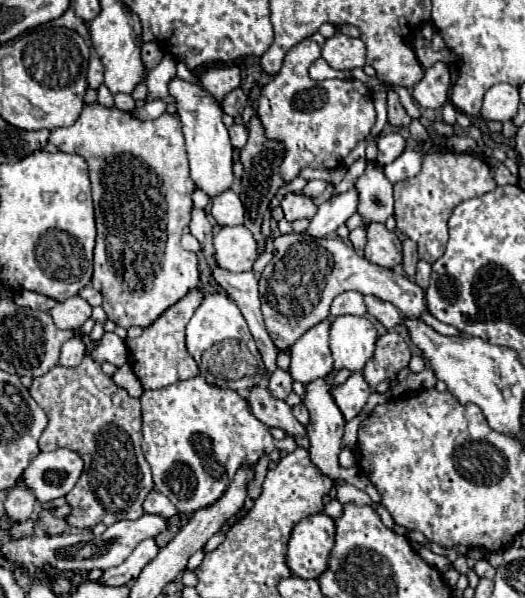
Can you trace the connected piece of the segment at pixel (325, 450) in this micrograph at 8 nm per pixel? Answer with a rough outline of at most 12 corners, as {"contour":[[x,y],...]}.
{"contour":[[305,384],[303,404],[311,420],[307,438],[313,464],[381,502],[359,468],[341,468],[345,418],[331,386]]}

